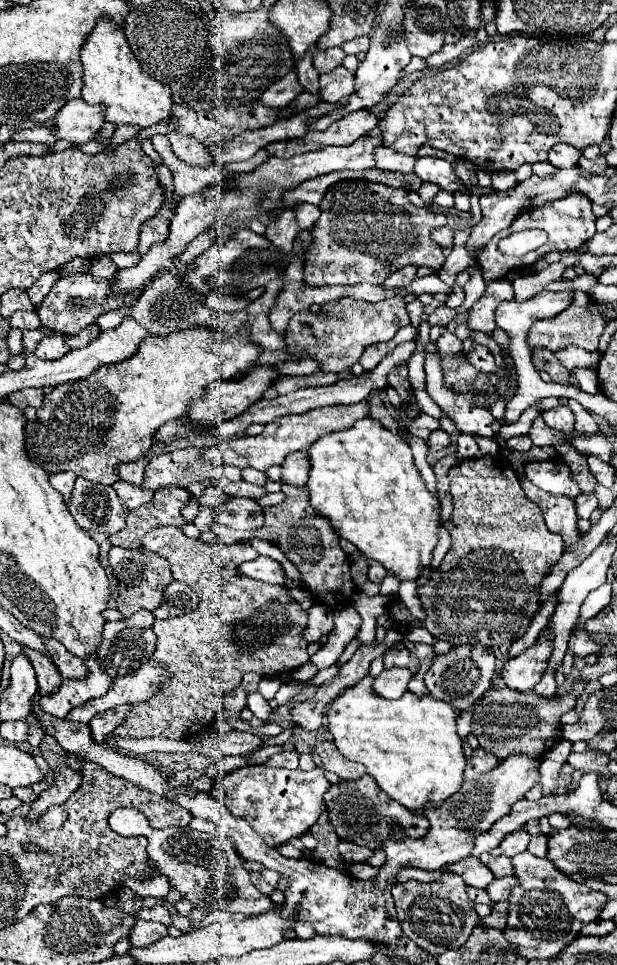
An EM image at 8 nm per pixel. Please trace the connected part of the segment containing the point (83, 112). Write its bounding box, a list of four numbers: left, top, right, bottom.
[53,98,103,144]

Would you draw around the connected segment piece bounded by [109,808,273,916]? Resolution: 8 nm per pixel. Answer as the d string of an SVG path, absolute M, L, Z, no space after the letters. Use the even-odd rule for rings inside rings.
M121 808L121 810L115 810L111 816L109 816L109 826L117 832L117 834L123 834L123 836L145 836L149 840L147 844L147 862L151 862L151 876L147 878L153 878L153 876L167 876L169 878L169 886L171 890L177 890L185 900L189 900L193 906L207 906L207 910L229 910L229 912L241 912L241 914L261 914L261 912L267 912L269 906L273 906L273 902L263 896L249 880L249 872L243 868L243 860L239 858L239 854L235 852L233 844L229 838L217 838L217 836L211 836L211 834L205 834L205 832L197 832L197 830L191 830L191 828L167 828L167 830L153 830L151 826L147 826L147 818L143 818L143 814L139 814L139 810L131 810L131 808Z

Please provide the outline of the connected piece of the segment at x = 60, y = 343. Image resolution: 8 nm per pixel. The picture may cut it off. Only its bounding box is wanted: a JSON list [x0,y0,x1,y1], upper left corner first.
[37,336,69,360]

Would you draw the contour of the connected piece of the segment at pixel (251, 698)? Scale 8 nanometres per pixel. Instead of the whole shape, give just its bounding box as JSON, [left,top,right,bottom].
[247,692,273,722]

